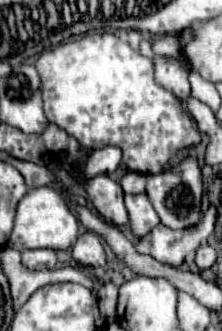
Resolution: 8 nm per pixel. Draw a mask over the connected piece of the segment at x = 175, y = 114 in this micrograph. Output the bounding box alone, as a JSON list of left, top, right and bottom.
[36,32,200,174]

